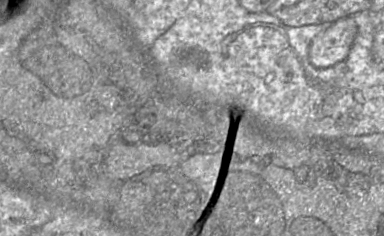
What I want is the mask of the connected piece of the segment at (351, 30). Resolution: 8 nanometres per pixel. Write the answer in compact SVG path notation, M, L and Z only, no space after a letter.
M353 16L336 20L318 34L309 47L309 60L316 68L327 68L345 60L357 34Z

